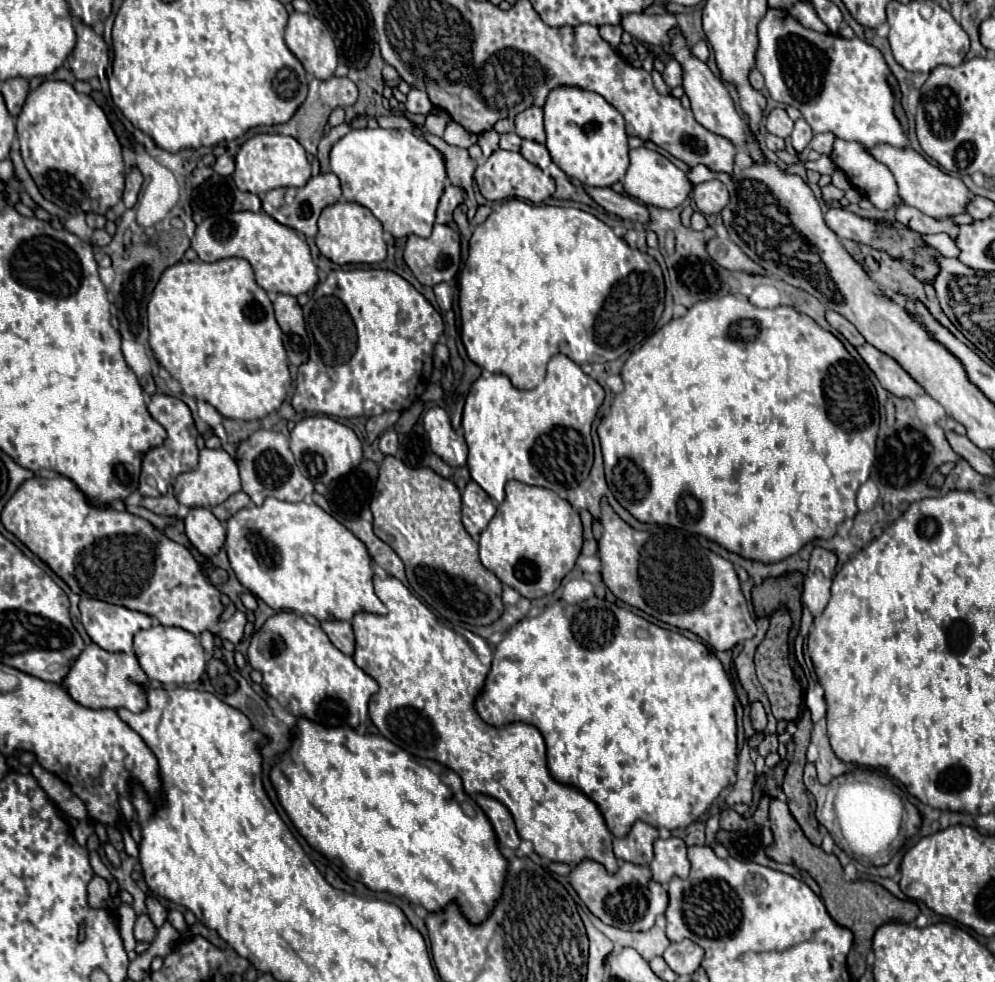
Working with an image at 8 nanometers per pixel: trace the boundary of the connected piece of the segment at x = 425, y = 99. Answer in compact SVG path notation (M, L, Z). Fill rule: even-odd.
M411 88L411 92L407 94L405 108L411 114L429 114L433 110L433 104L431 104L431 100L429 100L429 96L425 92Z

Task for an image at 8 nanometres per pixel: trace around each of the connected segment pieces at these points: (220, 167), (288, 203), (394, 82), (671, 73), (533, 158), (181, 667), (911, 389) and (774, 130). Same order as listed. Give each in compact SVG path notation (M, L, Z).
M225 152L225 154L221 154L221 156L217 158L213 170L215 170L217 174L221 174L221 176L231 176L231 174L233 174L233 166L235 166L235 158L233 158L229 152Z
M327 172L327 174L313 176L301 188L275 188L275 190L267 192L261 200L261 206L263 206L263 212L269 214L271 218L275 218L279 224L293 228L295 232L299 232L303 236L315 236L317 234L317 218L319 218L321 210L329 204L335 204L339 198L341 198L339 178L333 172Z
M385 64L382 70L382 77L383 77L384 83L391 88L397 87L400 80L400 76L398 72L395 70L395 68L393 68L388 64Z
M669 60L669 62L665 64L665 70L661 72L661 76L663 76L663 80L667 82L667 86L671 86L671 88L679 86L679 84L681 84L681 66L679 66L679 62Z
M523 140L521 144L521 154L535 166L539 166L541 170L545 170L551 164L551 156L547 152L547 148L539 142L531 142L531 140Z
M151 626L149 630L139 630L135 634L135 654L153 682L161 682L165 686L183 686L183 684L193 684L201 678L205 672L205 650L193 634L189 634L183 628L165 628L165 626Z
M863 344L861 348L857 348L857 352L867 362L871 372L877 376L881 386L885 390L889 390L891 394L895 394L897 398L911 398L913 400L915 396L925 394L925 390L891 356L883 354L881 350L873 348L871 344Z
M775 108L775 110L769 112L765 128L767 128L769 134L787 138L793 132L793 120L787 116L787 112L783 108Z

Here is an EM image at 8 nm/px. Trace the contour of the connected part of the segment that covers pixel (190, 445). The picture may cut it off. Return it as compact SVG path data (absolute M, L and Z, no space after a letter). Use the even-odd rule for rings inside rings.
M155 394L155 396L151 396L149 412L167 430L167 440L165 440L163 446L151 448L145 454L141 480L139 480L139 492L143 496L163 496L169 490L169 486L173 484L175 476L179 476L179 472L189 472L199 462L197 430L195 430L189 408L179 398L165 396L165 394Z

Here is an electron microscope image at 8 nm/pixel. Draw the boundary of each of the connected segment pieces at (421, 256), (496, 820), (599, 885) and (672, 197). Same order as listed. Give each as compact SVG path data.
M435 224L429 238L419 238L413 234L407 238L405 264L425 286L449 282L457 274L459 262L461 238L459 232L449 226Z
M477 794L475 796L475 802L483 808L483 812L487 814L495 834L497 834L497 842L499 842L499 848L505 850L517 850L519 844L521 844L521 838L515 830L515 824L513 824L513 818L509 814L509 810L495 798L491 796L485 796L485 794Z
M583 860L581 864L573 868L571 884L593 916L621 930L647 932L649 928L655 926L657 916L665 914L667 910L667 890L651 878L649 866L637 866L631 862L623 862L617 874L611 876L601 864Z
M643 146L631 150L629 156L631 156L631 164L623 178L623 186L631 198L637 198L643 204L651 204L657 208L677 208L679 204L683 204L683 200L691 192L691 182L687 180L685 172L681 172L673 162L669 162L659 152L647 150Z

